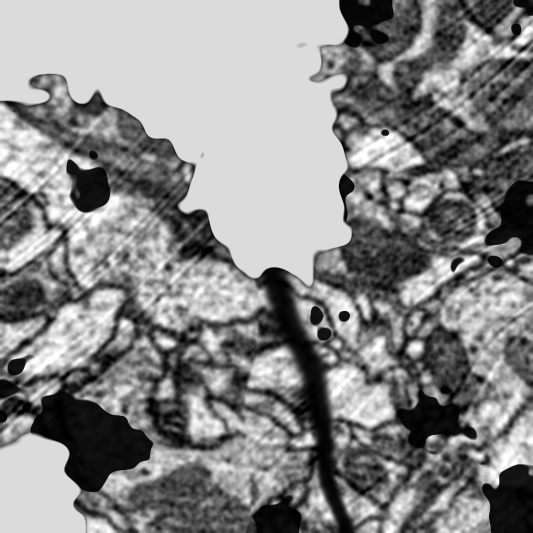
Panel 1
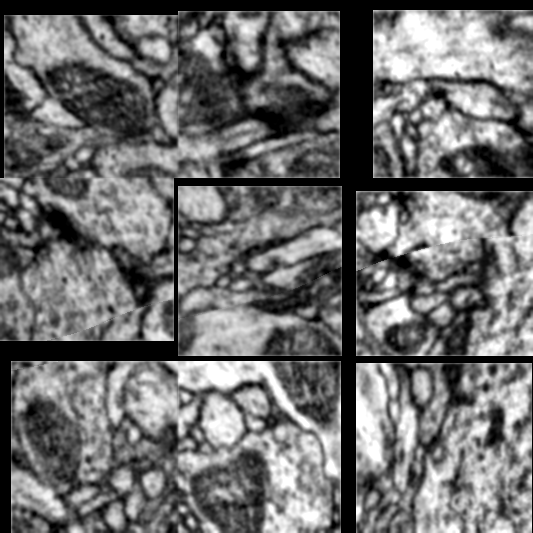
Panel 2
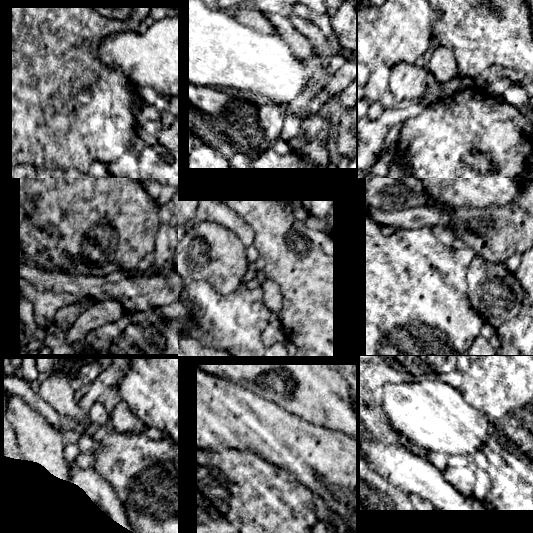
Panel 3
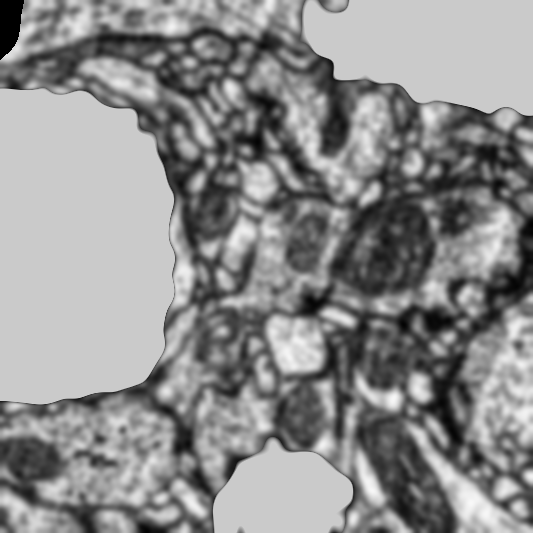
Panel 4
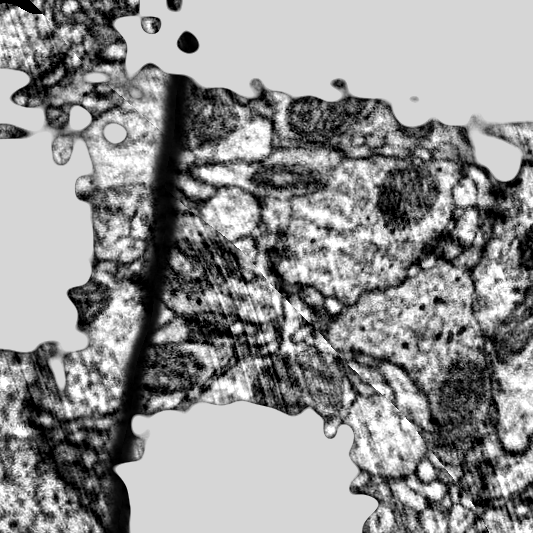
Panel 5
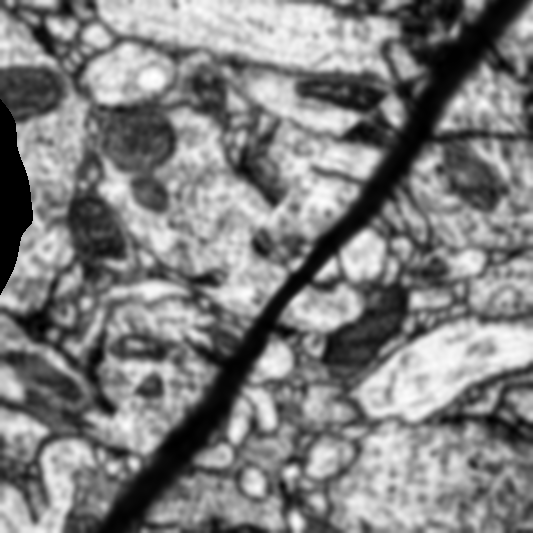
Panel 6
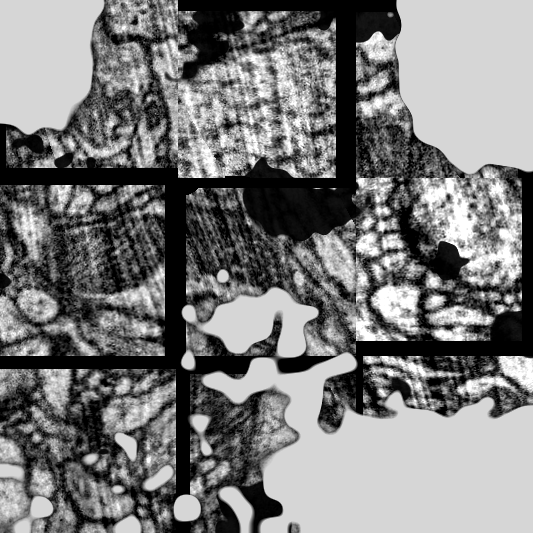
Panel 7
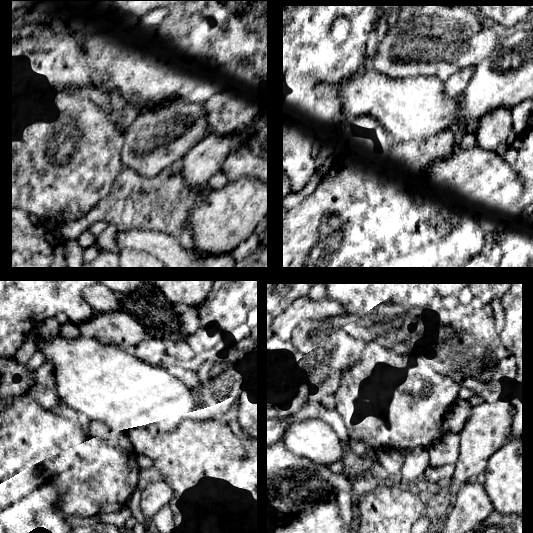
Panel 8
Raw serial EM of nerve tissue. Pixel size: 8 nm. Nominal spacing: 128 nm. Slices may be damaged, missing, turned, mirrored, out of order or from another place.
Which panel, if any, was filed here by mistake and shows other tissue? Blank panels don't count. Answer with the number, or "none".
1

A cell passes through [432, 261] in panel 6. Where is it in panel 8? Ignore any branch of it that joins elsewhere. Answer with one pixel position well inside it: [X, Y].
[176, 286]

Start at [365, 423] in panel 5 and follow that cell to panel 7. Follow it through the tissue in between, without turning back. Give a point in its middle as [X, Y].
[44, 484]

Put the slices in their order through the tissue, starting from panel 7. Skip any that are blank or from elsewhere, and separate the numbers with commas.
7, 4, 2, 5, 8, 3, 6

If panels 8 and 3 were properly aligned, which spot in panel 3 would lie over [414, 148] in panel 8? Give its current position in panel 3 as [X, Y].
[385, 422]

